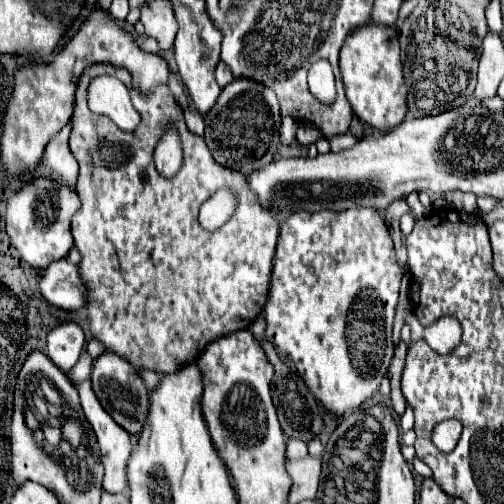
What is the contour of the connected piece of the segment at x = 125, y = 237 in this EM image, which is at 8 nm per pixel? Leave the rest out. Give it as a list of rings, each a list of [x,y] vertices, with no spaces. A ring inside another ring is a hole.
[[[108,63],[90,65],[80,77],[76,91],[70,149],[80,163],[76,191],[82,199],[82,207],[72,217],[72,235],[74,245],[82,255],[80,273],[88,283],[88,321],[92,335],[96,339],[100,337],[108,351],[128,359],[136,369],[176,373],[176,369],[182,365],[194,363],[210,341],[244,329],[244,321],[246,327],[250,327],[252,321],[258,319],[268,297],[272,261],[278,241],[278,221],[270,209],[264,209],[260,201],[256,201],[256,193],[248,189],[246,175],[218,165],[212,159],[204,139],[188,131],[182,109],[176,105],[172,93],[168,93],[168,97],[158,97],[158,89],[154,89],[150,95],[142,95],[132,89],[132,75],[128,69]],[[100,75],[112,75],[132,91],[132,105],[142,119],[136,131],[122,131],[106,117],[94,115],[88,109],[88,85]],[[170,123],[178,131],[184,157],[182,169],[172,179],[166,179],[154,167],[154,149]],[[224,185],[230,185],[238,191],[240,205],[234,217],[230,217],[222,227],[216,231],[206,231],[198,223],[198,209],[216,189]],[[118,257],[138,257],[138,263],[124,265]]]

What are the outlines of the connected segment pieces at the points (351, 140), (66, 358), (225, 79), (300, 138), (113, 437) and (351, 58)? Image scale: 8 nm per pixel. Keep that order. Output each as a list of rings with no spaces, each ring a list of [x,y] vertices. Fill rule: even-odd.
[[[346,133],[346,135],[336,135],[336,137],[330,137],[330,139],[328,139],[328,143],[330,143],[330,151],[332,151],[332,153],[340,153],[340,151],[344,151],[344,149],[352,147],[356,141],[358,141],[358,139],[356,139],[354,135],[350,135],[350,133]]]
[[[60,323],[48,335],[48,357],[52,363],[68,375],[68,369],[76,365],[86,343],[86,335],[76,323]]]
[[[220,61],[218,67],[216,67],[216,81],[218,81],[220,87],[224,87],[224,85],[228,85],[228,83],[234,81],[234,75],[232,75],[230,67],[224,61]]]
[[[298,125],[298,133],[296,133],[296,141],[300,145],[310,145],[310,143],[316,143],[320,139],[320,129],[312,127],[312,125]]]
[[[90,379],[88,381],[82,381],[78,385],[78,393],[80,393],[80,403],[82,403],[82,409],[98,437],[98,443],[100,443],[100,451],[102,451],[102,465],[104,465],[104,489],[108,493],[120,493],[120,491],[126,491],[128,489],[128,477],[126,477],[126,465],[128,465],[128,457],[134,449],[134,439],[124,433],[124,429],[120,429],[120,425],[116,425],[116,421],[112,421],[112,417],[102,409],[100,401],[96,399],[94,391],[92,391],[92,385],[90,385]]]
[[[368,23],[356,29],[344,43],[340,53],[340,73],[352,113],[376,131],[390,131],[406,117],[406,83],[400,61],[396,31]]]

